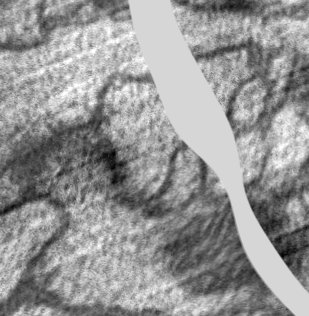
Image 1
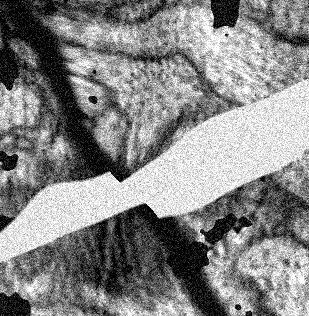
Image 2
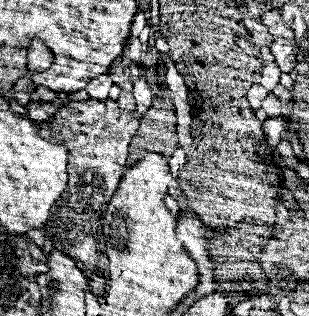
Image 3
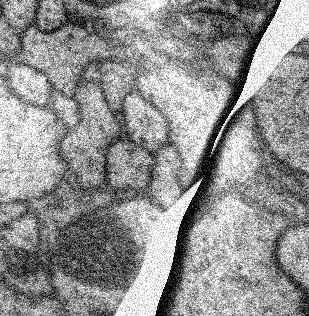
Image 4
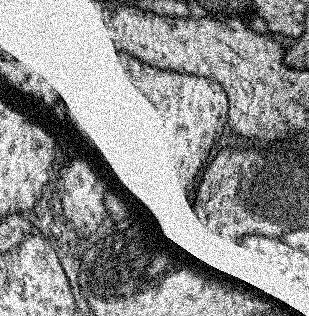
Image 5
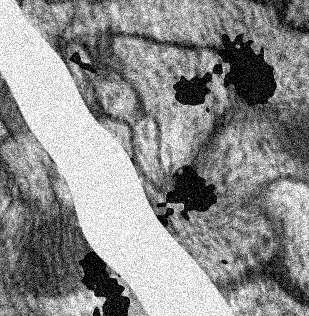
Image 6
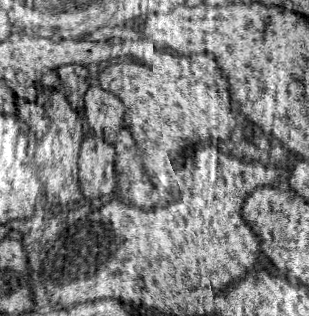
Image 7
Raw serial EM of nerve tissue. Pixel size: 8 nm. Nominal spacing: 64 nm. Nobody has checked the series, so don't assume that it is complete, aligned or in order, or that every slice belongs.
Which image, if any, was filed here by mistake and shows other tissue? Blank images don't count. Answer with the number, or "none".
3

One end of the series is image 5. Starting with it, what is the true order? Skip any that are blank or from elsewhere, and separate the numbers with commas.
5, 6, 1, 2, 7, 4

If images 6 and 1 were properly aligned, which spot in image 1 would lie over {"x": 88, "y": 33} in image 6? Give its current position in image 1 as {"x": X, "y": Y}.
{"x": 267, "y": 46}

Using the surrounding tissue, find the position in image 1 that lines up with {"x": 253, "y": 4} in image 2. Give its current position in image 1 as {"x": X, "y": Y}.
{"x": 54, "y": 12}

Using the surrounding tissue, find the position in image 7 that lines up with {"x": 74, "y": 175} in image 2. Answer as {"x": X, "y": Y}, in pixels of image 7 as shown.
{"x": 66, "y": 244}

